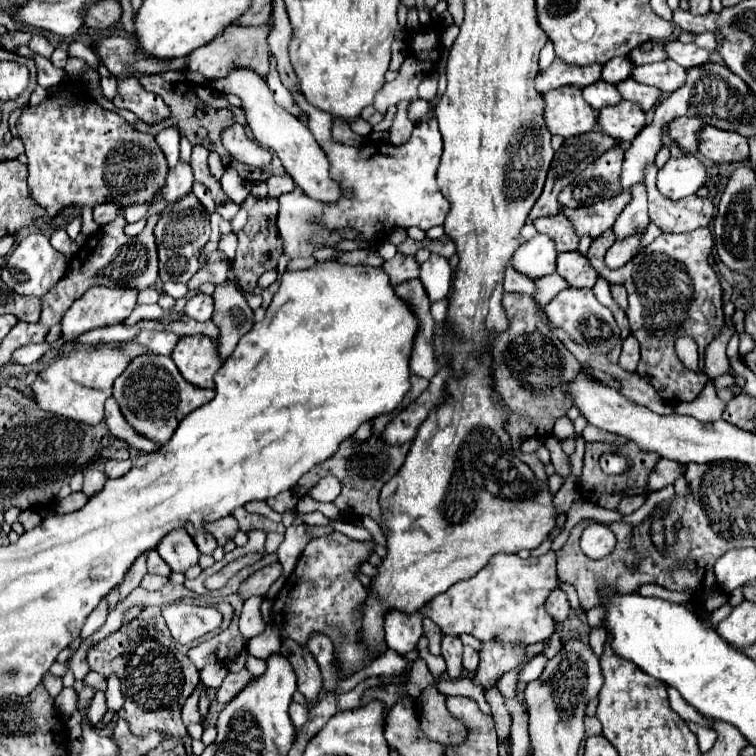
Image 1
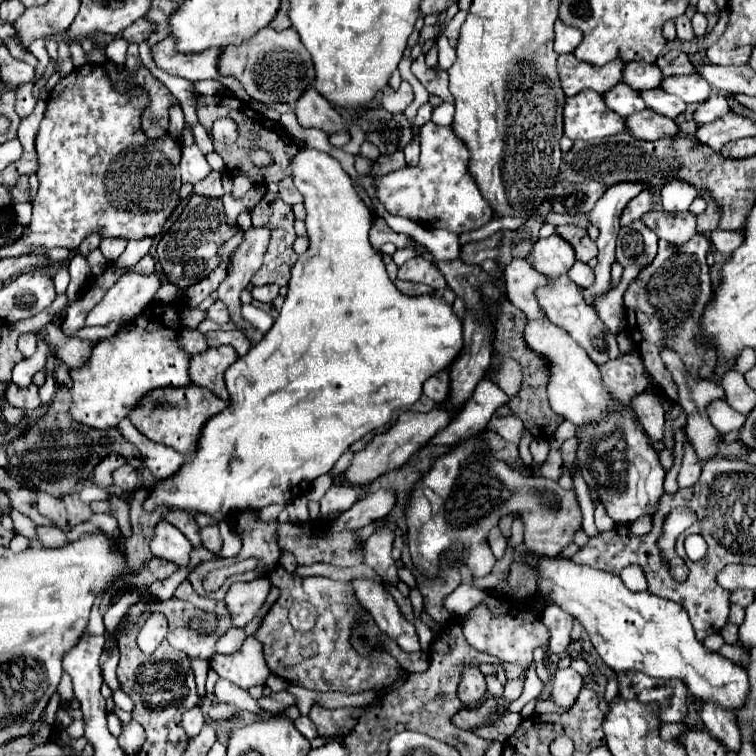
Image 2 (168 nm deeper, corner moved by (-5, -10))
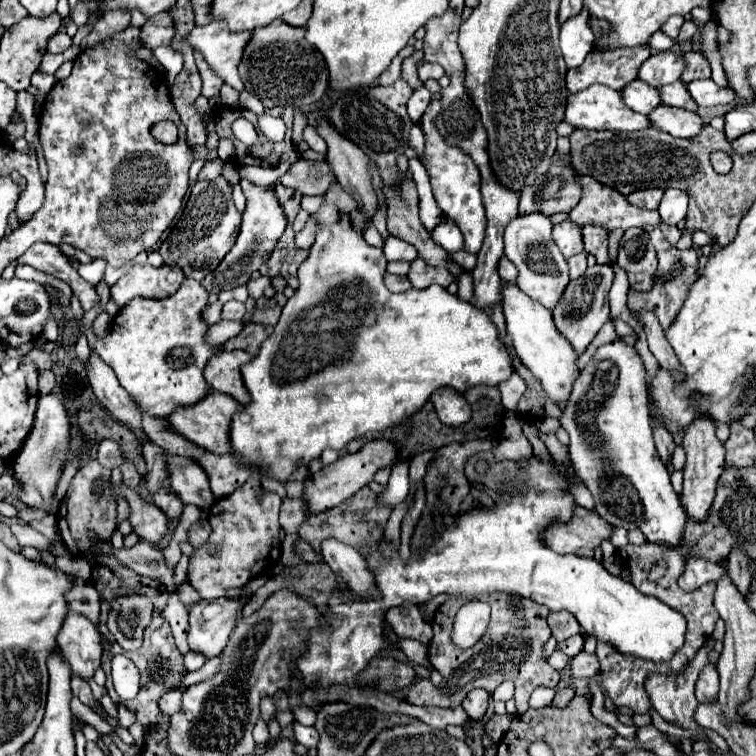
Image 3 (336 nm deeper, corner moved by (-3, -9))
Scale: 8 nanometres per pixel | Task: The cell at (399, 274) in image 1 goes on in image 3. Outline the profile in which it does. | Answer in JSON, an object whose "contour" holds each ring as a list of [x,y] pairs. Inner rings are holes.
{"contour":[[[421,258],[411,262],[411,270],[407,276],[409,276],[409,282],[413,284],[413,288],[427,288],[431,284],[439,284],[439,286],[447,288],[451,282],[455,282],[455,278],[449,270],[427,266]]]}

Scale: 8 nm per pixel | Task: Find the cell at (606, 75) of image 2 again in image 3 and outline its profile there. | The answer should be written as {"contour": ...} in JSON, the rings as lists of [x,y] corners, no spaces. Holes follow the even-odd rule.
{"contour":[[[633,46],[609,52],[591,52],[579,68],[567,72],[569,92],[581,92],[599,82],[615,90],[623,90],[637,78],[639,66],[651,56],[649,46]]]}

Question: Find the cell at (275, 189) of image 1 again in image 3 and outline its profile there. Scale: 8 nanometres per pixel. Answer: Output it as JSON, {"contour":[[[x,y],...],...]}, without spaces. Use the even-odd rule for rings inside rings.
{"contour":[[[299,158],[293,168],[289,168],[289,172],[283,176],[283,184],[285,186],[293,186],[295,190],[299,190],[301,194],[325,194],[325,190],[333,184],[335,174],[331,172],[327,160],[317,160],[317,162],[309,162],[305,158]]]}

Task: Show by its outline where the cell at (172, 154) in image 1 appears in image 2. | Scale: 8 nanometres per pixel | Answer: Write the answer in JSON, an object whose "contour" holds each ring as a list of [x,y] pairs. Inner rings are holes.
{"contour":[[[173,107],[173,109],[171,109],[171,125],[169,125],[169,135],[171,135],[173,139],[177,139],[177,143],[181,143],[183,129],[185,129],[183,111],[181,111],[181,107]]]}

